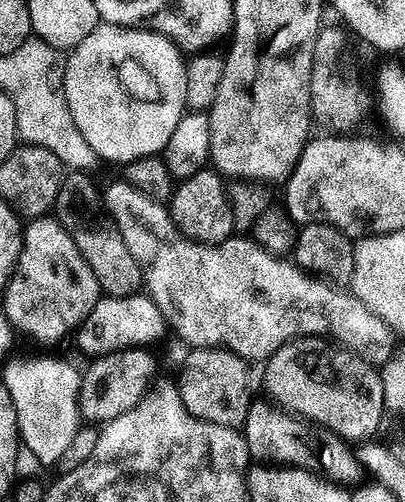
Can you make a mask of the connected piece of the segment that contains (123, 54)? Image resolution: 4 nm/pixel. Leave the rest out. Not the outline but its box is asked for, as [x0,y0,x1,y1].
[64,20,186,164]

